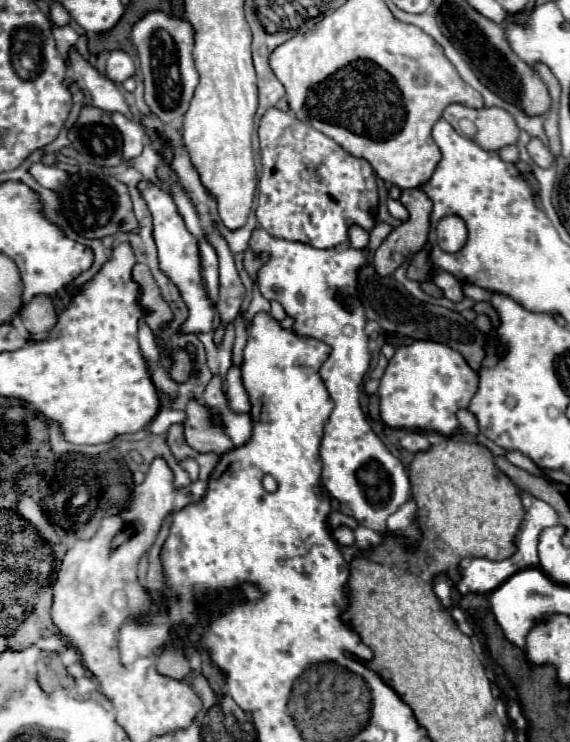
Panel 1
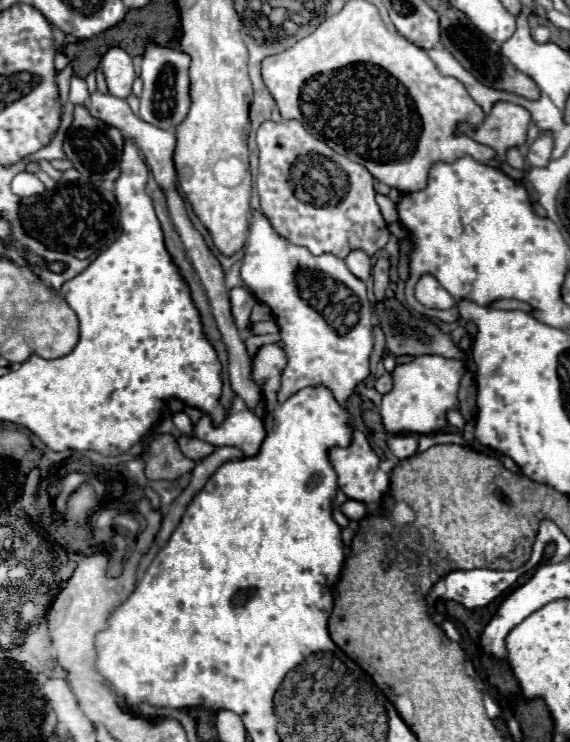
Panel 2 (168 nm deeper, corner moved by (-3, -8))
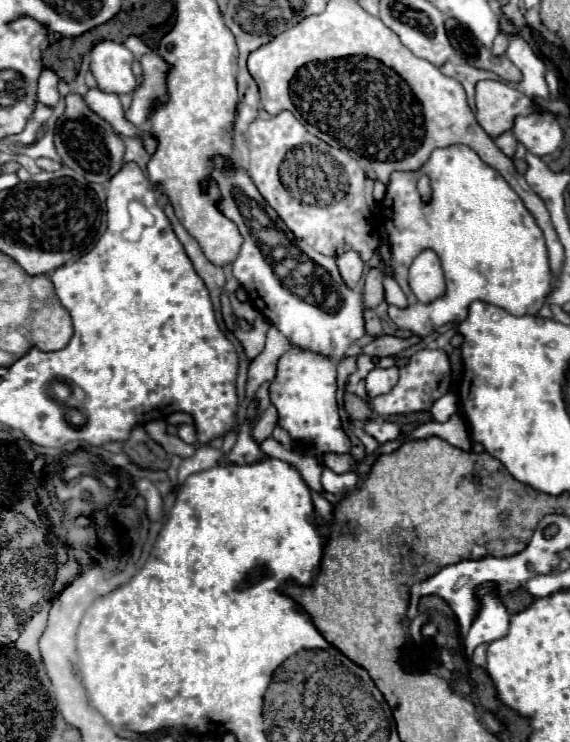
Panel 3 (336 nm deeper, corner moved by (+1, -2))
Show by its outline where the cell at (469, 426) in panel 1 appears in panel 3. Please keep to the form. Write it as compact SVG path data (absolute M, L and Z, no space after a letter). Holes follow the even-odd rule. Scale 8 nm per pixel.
M448 392L444 394L442 398L438 398L432 408L430 408L430 414L434 416L434 420L438 422L446 422L454 412L458 412L458 396Z

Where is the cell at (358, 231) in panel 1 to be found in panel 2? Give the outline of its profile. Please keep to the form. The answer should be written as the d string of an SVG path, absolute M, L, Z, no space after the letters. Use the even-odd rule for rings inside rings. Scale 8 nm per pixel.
M352 250L352 254L348 254L346 258L346 266L360 280L366 280L370 276L370 258L364 250Z

